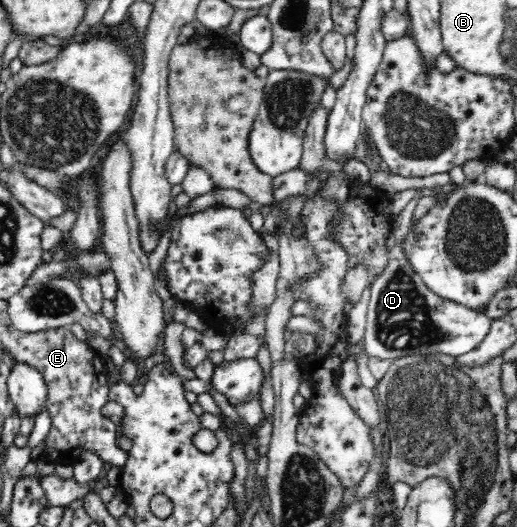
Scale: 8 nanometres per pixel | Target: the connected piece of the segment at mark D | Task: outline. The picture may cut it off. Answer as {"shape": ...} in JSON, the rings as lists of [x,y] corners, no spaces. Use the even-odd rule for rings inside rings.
{"shape":[[[414,205],[405,207],[396,217],[396,223],[392,232],[397,238],[396,246],[389,252],[389,261],[385,269],[377,278],[371,288],[370,302],[367,308],[367,321],[363,344],[366,354],[370,357],[390,359],[393,361],[408,355],[426,355],[443,353],[448,356],[457,357],[476,349],[489,333],[493,319],[488,318],[486,313],[478,313],[474,308],[447,301],[432,292],[426,283],[412,269],[403,252],[402,238],[410,229],[415,213]]]}

